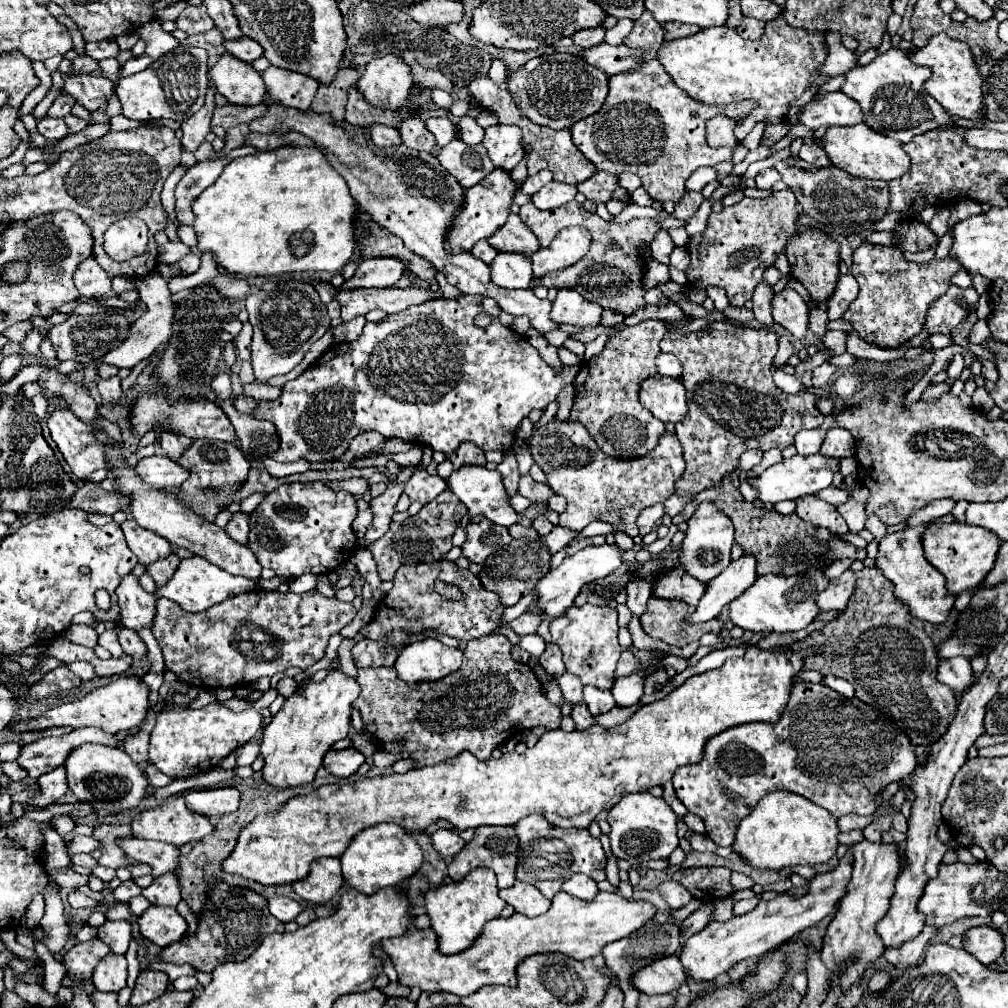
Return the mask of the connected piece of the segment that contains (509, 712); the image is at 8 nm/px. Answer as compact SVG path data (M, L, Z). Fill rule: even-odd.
M490 634L484 638L470 640L464 650L462 666L434 682L420 682L420 684L406 684L396 678L394 668L364 668L358 672L356 682L360 684L360 696L354 700L352 708L358 708L362 714L364 724L370 732L374 732L386 746L388 752L408 752L410 758L418 762L418 766L432 766L444 762L448 758L458 756L460 752L468 750L478 760L490 760L492 750L498 748L508 738L516 736L518 732L546 726L546 730L556 730L560 726L562 714L556 704L544 698L544 690L536 674L530 666L514 662L510 656L512 644L504 634ZM396 740L406 740L402 748L396 748Z

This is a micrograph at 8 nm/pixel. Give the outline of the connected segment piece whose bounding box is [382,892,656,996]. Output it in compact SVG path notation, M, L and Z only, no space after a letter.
M558 892L546 914L538 918L512 914L510 918L490 920L490 924L486 924L486 934L478 938L478 944L454 956L438 952L438 936L432 928L410 932L404 938L382 940L382 948L390 956L402 986L416 986L424 992L442 990L456 996L470 996L486 984L518 984L516 966L534 954L560 952L574 960L592 958L600 954L606 944L630 936L654 916L656 908L644 900L626 900L620 894L608 892L598 892L594 900L578 900L566 892Z

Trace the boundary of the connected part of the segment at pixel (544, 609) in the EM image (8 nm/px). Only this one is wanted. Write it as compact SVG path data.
M600 544L600 546L586 546L584 550L580 550L574 556L564 558L564 562L548 572L538 584L536 584L536 592L538 592L538 604L540 604L540 612L546 614L548 618L558 618L562 616L572 604L574 598L580 594L580 588L588 582L594 582L598 578L604 578L608 574L612 574L614 570L618 570L622 564L622 550L616 544Z

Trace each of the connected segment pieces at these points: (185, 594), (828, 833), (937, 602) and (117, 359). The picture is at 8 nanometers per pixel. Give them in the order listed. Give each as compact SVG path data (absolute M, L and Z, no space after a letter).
M192 556L192 558L186 558L180 562L180 566L176 568L170 582L164 588L160 588L156 592L156 596L174 600L186 612L202 612L202 610L206 610L206 608L210 608L210 606L226 600L226 598L232 598L236 594L250 592L250 590L256 590L256 582L246 580L244 576L234 576L234 574L226 572L224 568L214 566L212 562L208 562L202 556Z
M780 790L764 796L756 804L754 812L740 822L738 836L734 840L734 852L756 868L780 870L794 864L814 866L818 862L828 862L836 854L838 834L840 828L836 818L828 810L798 794Z
M926 524L886 534L878 546L876 566L884 572L886 578L892 580L894 596L898 596L910 608L912 616L934 622L934 624L942 624L950 614L950 608L954 604L954 594L946 590L944 576L934 566L930 566L928 560L924 558L924 550L922 550L924 530L926 530Z
M152 272L150 276L144 276L142 280L136 280L136 288L140 292L140 300L150 308L146 314L142 314L134 324L130 324L130 334L120 342L120 346L112 348L110 352L106 352L102 358L98 360L92 360L90 364L86 364L84 368L80 370L74 370L68 374L68 382L72 384L90 384L96 380L96 374L98 374L98 368L102 364L108 364L108 366L116 366L116 368L134 368L140 360L148 358L154 350L158 350L162 344L166 344L166 340L170 338L170 324L172 324L172 318L174 318L174 304L170 302L170 290L166 286L166 280L158 274L158 272Z

